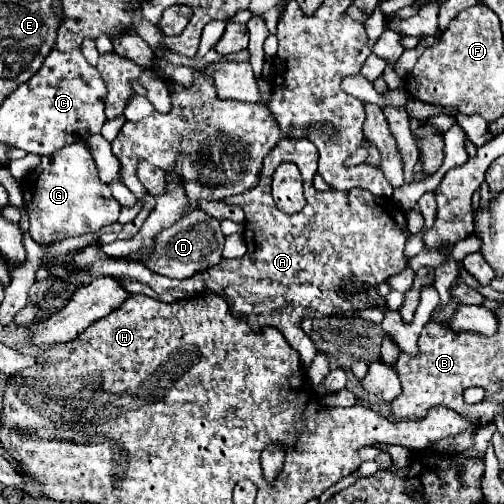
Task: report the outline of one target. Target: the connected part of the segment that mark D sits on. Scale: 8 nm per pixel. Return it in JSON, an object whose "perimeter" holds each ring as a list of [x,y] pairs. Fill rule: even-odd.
{"perimeter":[[[191,210],[183,220],[179,220],[175,226],[171,226],[169,230],[161,232],[161,236],[157,236],[155,256],[149,258],[145,266],[153,268],[155,272],[163,276],[183,280],[183,278],[189,278],[197,272],[205,272],[207,268],[219,264],[223,244],[225,244],[225,236],[217,220],[201,210]]]}

